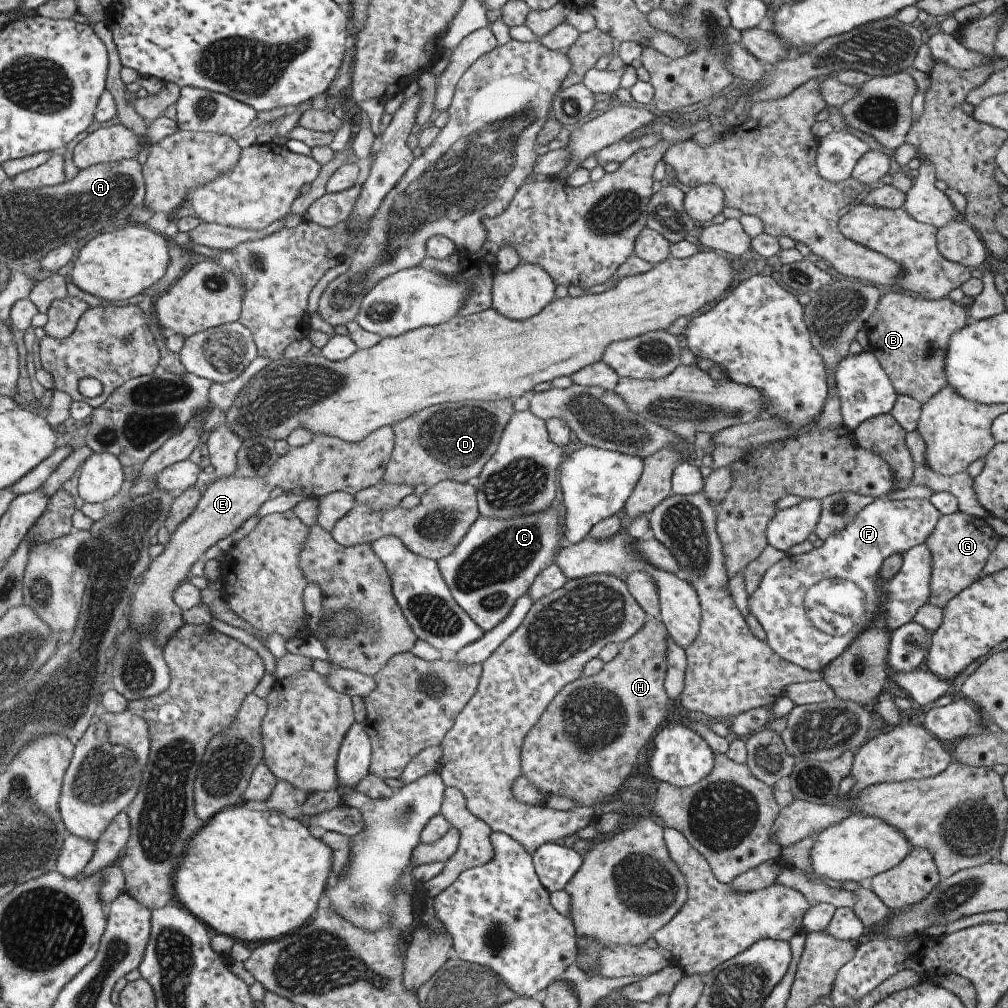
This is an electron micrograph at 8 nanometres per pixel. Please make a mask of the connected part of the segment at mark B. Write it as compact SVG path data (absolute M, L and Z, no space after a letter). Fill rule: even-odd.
M901 292L883 293L867 320L869 352L873 353L879 361L896 394L910 396L921 404L947 385L942 376L942 360L947 339L953 332L963 328L967 321L969 320L966 318L965 308L950 301L947 296L942 299L927 300L921 297L915 298L906 293L901 294Z

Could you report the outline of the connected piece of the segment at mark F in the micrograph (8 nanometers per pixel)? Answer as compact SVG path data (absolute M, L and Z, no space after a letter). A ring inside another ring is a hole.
M875 498L871 504L862 508L855 518L844 528L830 534L821 547L810 550L803 554L787 553L781 560L775 561L758 580L754 591L748 594L746 606L748 612L755 616L763 632L765 632L766 643L769 648L778 654L783 660L800 666L806 671L823 670L836 659L864 630L863 624L851 629L847 634L840 637L832 637L811 626L804 613L801 604L801 597L812 584L821 579L847 579L854 582L866 593L867 617L869 623L872 619L882 617L886 630L892 633L896 628L912 620L917 609L928 600L930 593L930 572L932 569L932 558L924 545L924 540L933 532L934 524L937 524L939 512L937 508L929 502L929 499L902 499L888 500ZM899 553L902 561L899 570L882 585L878 583L878 571L881 563L889 555Z

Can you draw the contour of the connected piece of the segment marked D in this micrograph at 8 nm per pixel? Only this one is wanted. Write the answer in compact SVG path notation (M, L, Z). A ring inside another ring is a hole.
M509 399L495 402L465 401L433 405L396 422L391 426L394 447L382 480L387 484L409 485L413 488L417 484L423 484L427 489L441 481L473 483L481 467L495 452L498 438L513 413L512 400Z

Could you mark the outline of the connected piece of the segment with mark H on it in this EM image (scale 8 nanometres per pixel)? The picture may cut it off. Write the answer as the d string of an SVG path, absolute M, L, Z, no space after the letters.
M647 617L644 627L627 640L624 640L620 644L620 650L617 651L617 654L608 663L604 663L603 668L597 674L585 678L580 676L578 679L568 682L553 696L553 700L547 705L539 720L537 720L533 728L524 736L519 755L520 774L533 785L533 788L537 789L537 792L540 792L545 798L557 795L572 800L575 805L579 805L580 807L592 807L594 804L606 800L623 788L621 785L630 776L631 768L633 768L635 760L639 756L638 750L645 746L645 742L649 740L649 737L653 736L653 734L667 723L666 716L669 711L666 710L665 702L667 702L668 696L664 689L664 678L666 675L664 652L667 637L669 636L667 636L665 627L659 619Z

